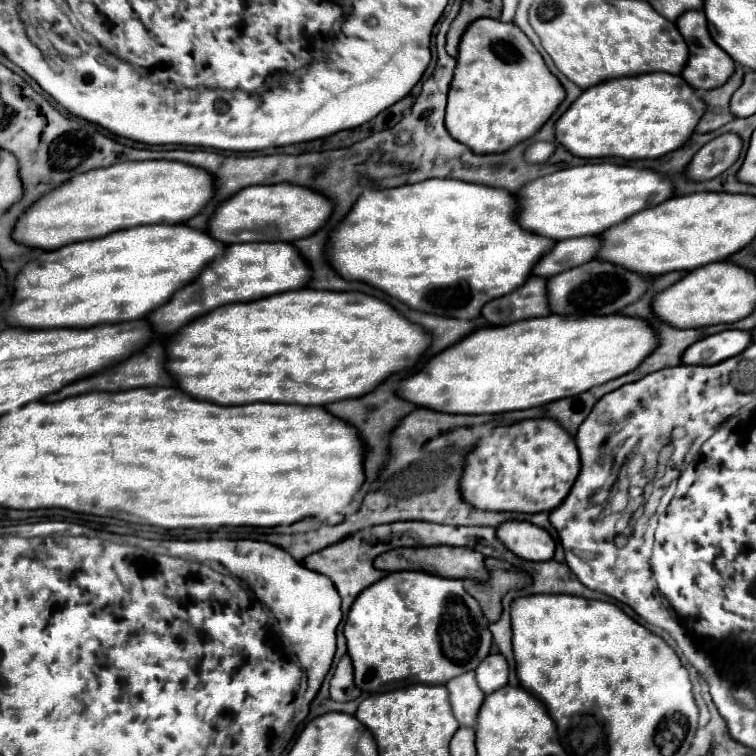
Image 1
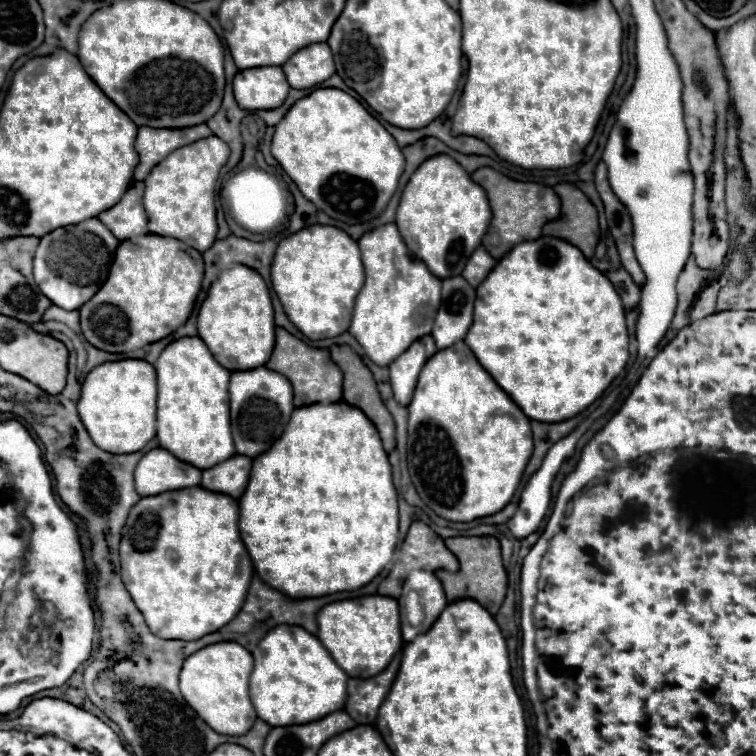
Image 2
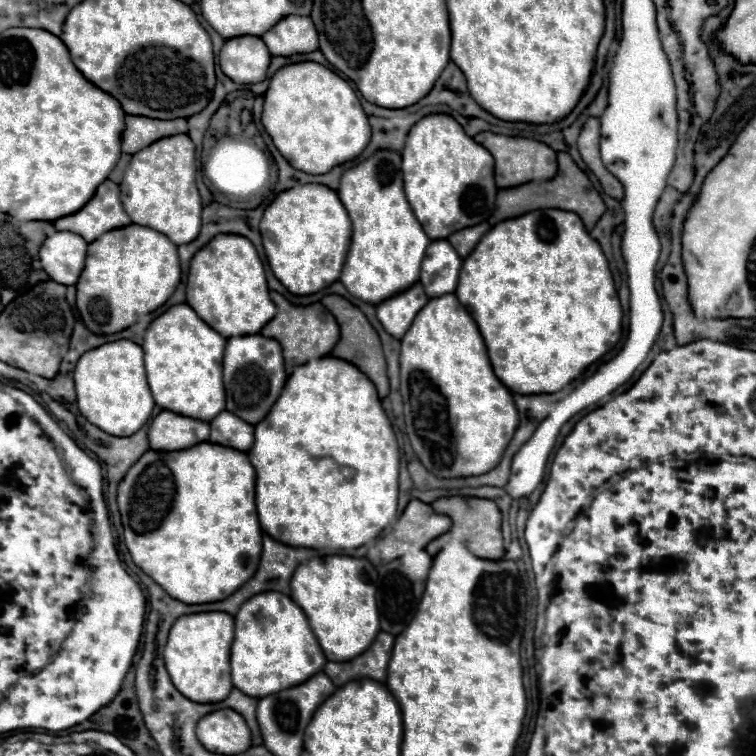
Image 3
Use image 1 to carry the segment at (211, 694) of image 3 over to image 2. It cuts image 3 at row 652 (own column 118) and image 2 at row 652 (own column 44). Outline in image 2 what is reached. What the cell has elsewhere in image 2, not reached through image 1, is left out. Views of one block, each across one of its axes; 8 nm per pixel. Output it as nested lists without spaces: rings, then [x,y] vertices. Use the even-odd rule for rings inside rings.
[[[216,642],[190,654],[180,670],[180,692],[186,702],[216,732],[238,736],[254,726],[256,710],[248,696],[248,680],[252,672],[252,654],[236,642]]]

